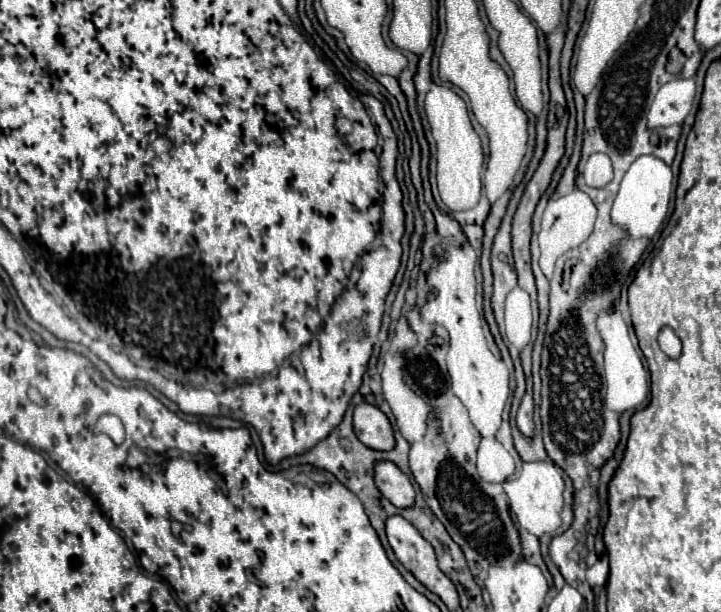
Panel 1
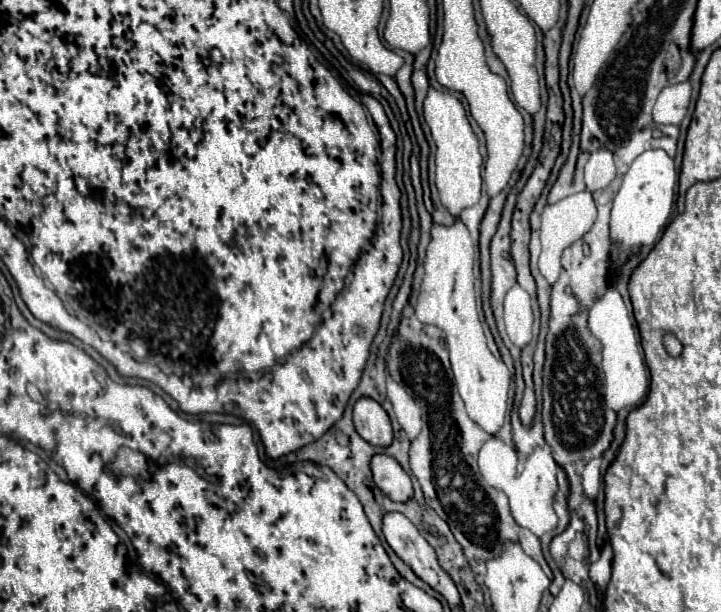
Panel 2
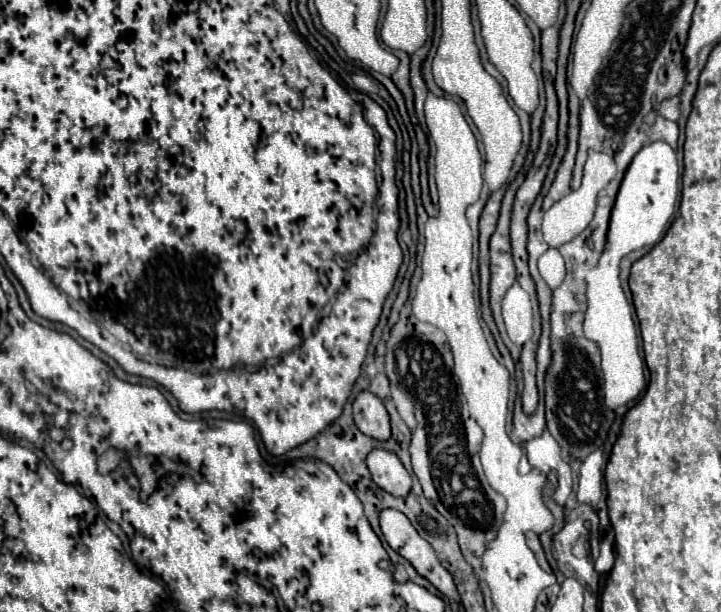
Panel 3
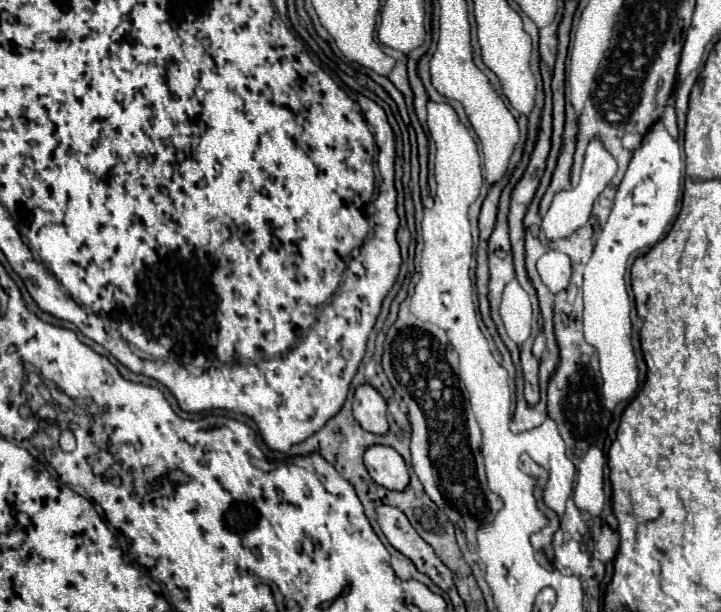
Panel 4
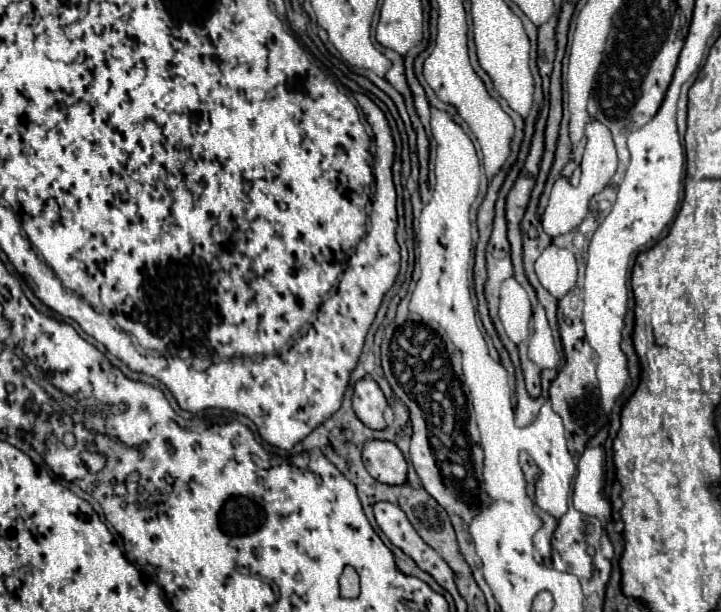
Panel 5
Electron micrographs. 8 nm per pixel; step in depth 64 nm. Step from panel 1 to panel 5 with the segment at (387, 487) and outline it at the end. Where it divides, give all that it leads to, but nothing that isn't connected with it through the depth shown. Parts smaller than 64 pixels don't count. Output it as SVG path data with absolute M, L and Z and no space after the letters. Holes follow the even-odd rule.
M370 440L364 444L362 460L372 478L382 484L400 486L406 482L406 460L396 444L384 440Z

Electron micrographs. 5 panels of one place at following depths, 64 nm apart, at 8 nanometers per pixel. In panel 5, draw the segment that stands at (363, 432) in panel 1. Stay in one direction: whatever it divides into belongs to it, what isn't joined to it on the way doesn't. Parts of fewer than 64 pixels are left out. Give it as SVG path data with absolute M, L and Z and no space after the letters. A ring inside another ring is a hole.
M362 378L354 386L354 396L352 396L354 412L372 430L384 430L384 410L386 410L386 398L378 384L372 378Z

